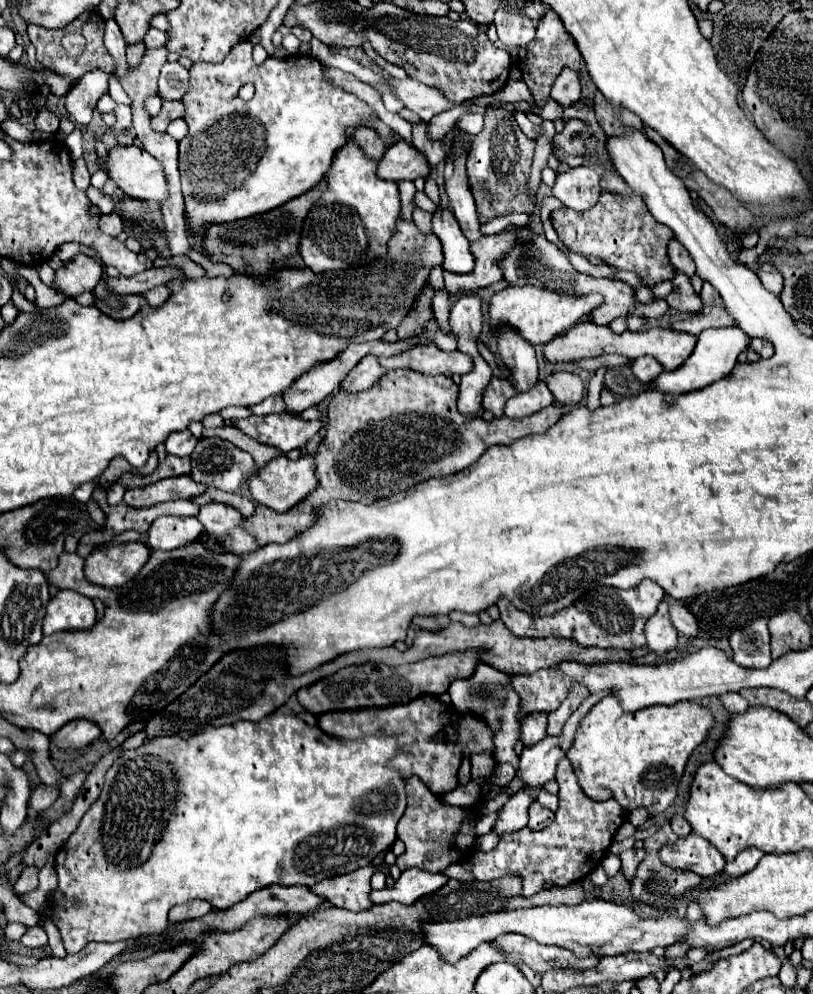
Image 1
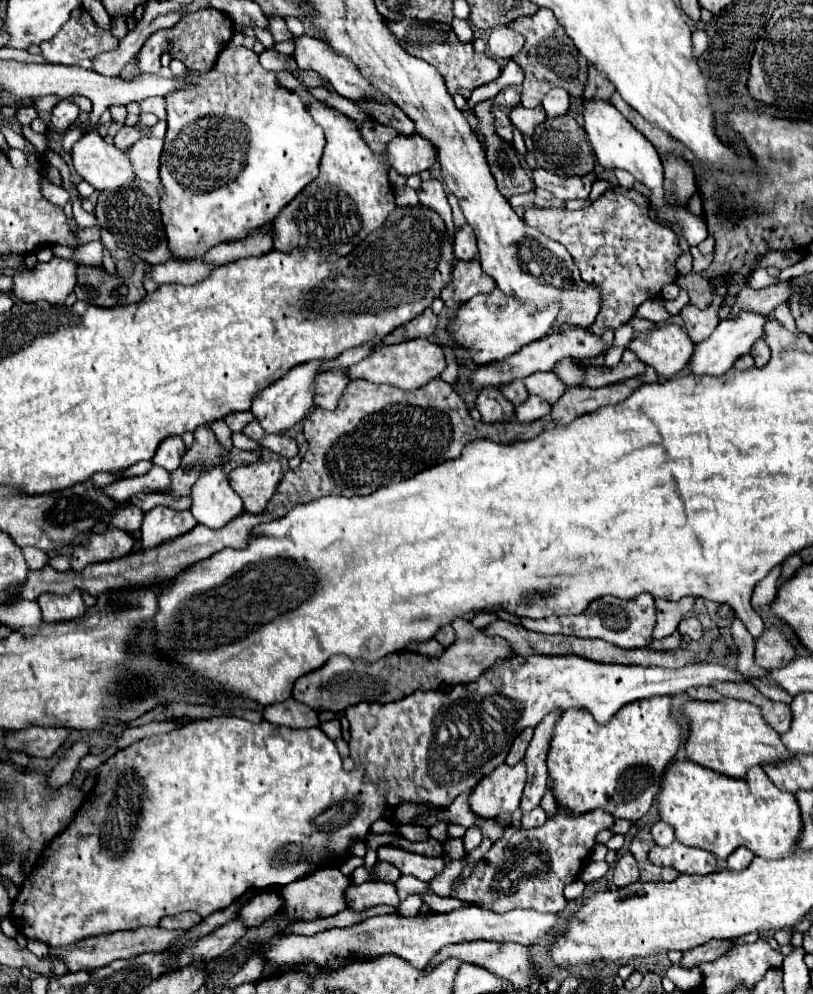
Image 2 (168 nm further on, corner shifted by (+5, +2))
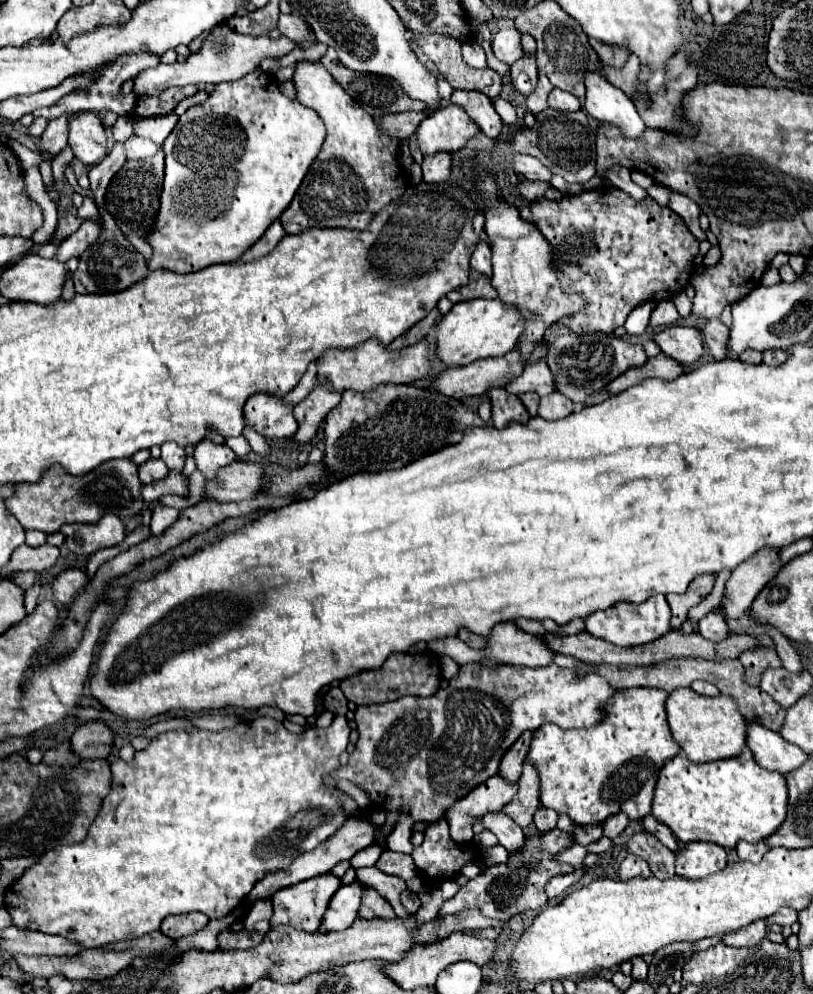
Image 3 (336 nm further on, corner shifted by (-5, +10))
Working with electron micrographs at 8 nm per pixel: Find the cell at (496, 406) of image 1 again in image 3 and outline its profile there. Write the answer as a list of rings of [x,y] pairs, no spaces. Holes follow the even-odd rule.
[[[492,388],[488,392],[488,398],[492,402],[492,424],[496,428],[506,426],[510,420],[528,422],[530,414],[518,396],[508,394],[504,388]]]

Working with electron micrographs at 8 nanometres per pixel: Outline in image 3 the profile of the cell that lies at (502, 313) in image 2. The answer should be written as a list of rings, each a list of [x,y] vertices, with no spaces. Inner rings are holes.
[[[498,298],[458,302],[446,316],[442,316],[440,324],[436,326],[436,356],[446,366],[466,366],[480,358],[504,356],[506,352],[514,350],[522,330],[524,322],[518,310],[514,306],[502,304]]]

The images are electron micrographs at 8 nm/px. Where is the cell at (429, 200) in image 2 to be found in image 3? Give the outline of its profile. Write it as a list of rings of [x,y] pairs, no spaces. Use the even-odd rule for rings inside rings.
[[[434,154],[424,156],[422,160],[422,172],[424,182],[448,182],[450,178],[450,154]]]

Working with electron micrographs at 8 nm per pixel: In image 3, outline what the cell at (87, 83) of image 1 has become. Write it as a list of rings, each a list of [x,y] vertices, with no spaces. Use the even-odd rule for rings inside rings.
[[[64,114],[64,116],[52,120],[46,126],[44,134],[40,136],[40,152],[46,162],[52,162],[52,158],[60,150],[66,148],[66,144],[68,144],[68,118],[70,118],[70,114]]]

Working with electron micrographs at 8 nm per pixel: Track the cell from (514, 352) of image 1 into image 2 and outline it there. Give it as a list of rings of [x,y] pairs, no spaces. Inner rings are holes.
[[[522,380],[508,382],[508,384],[500,386],[500,390],[502,390],[502,394],[504,394],[504,396],[514,404],[514,406],[520,404],[520,402],[524,402],[524,400],[528,398],[528,390],[526,390],[526,386],[524,386]]]

